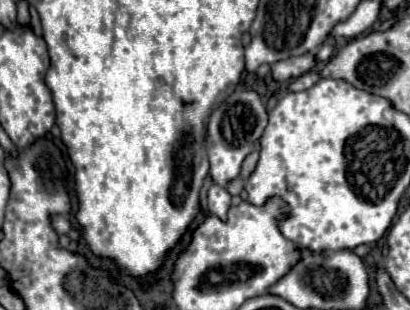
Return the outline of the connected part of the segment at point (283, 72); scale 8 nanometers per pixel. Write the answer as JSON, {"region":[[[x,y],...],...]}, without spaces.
{"region":[[[306,53],[300,57],[290,57],[286,61],[276,61],[272,65],[272,77],[278,83],[286,83],[286,81],[292,81],[292,79],[308,73],[314,67],[316,67],[314,53]]]}

